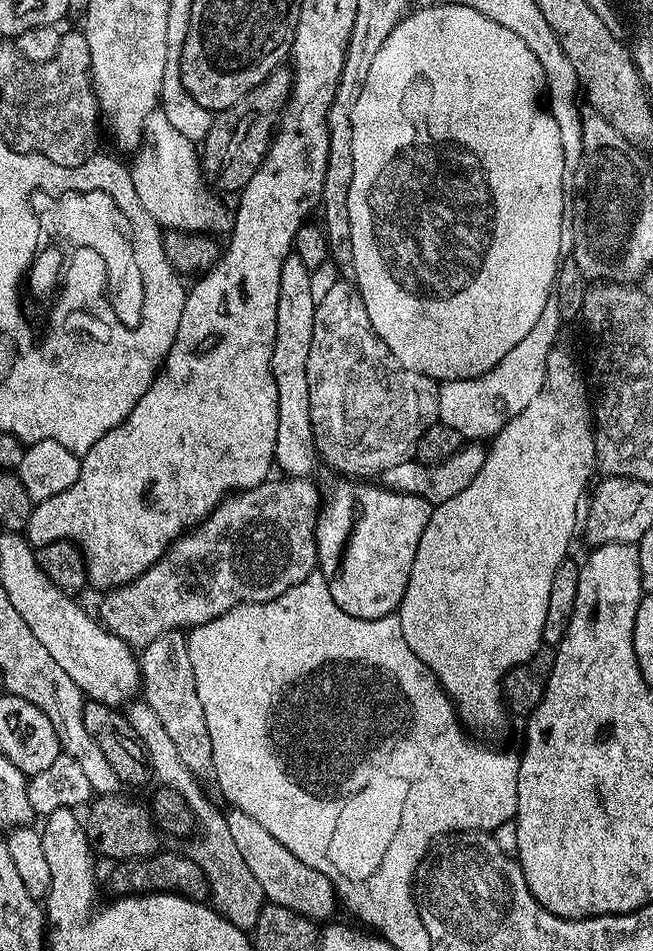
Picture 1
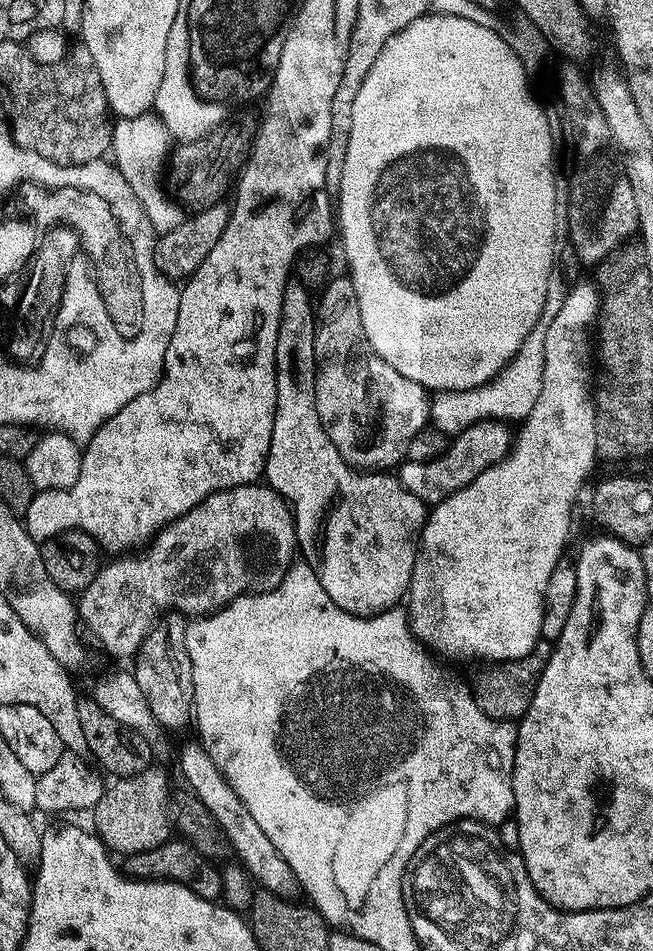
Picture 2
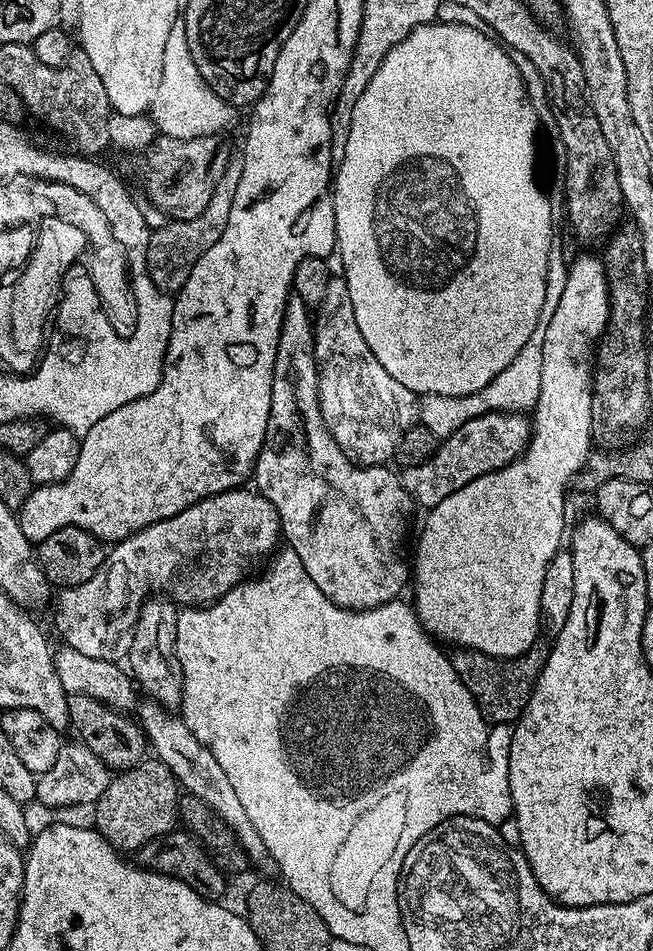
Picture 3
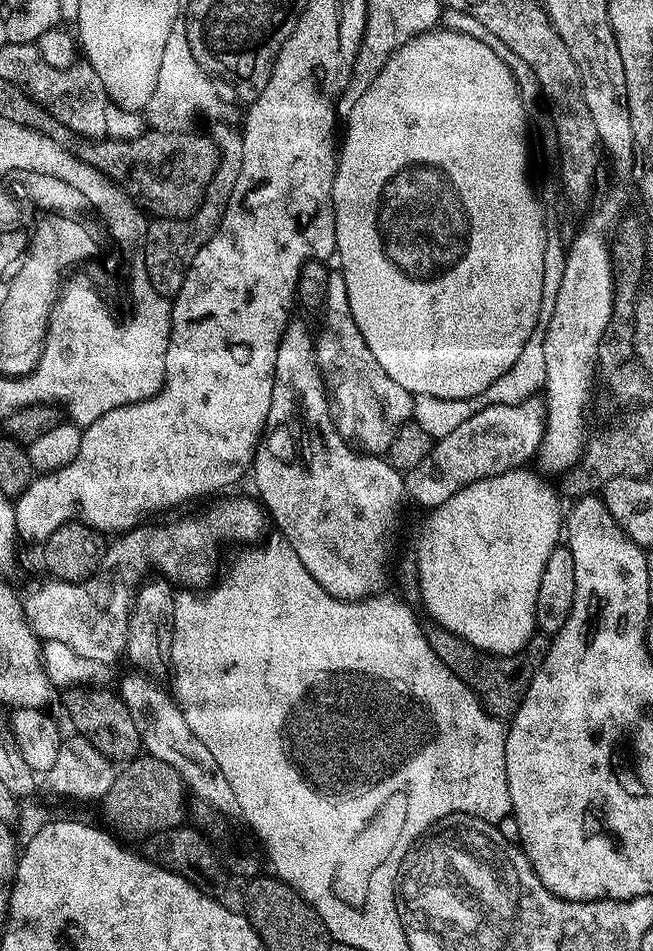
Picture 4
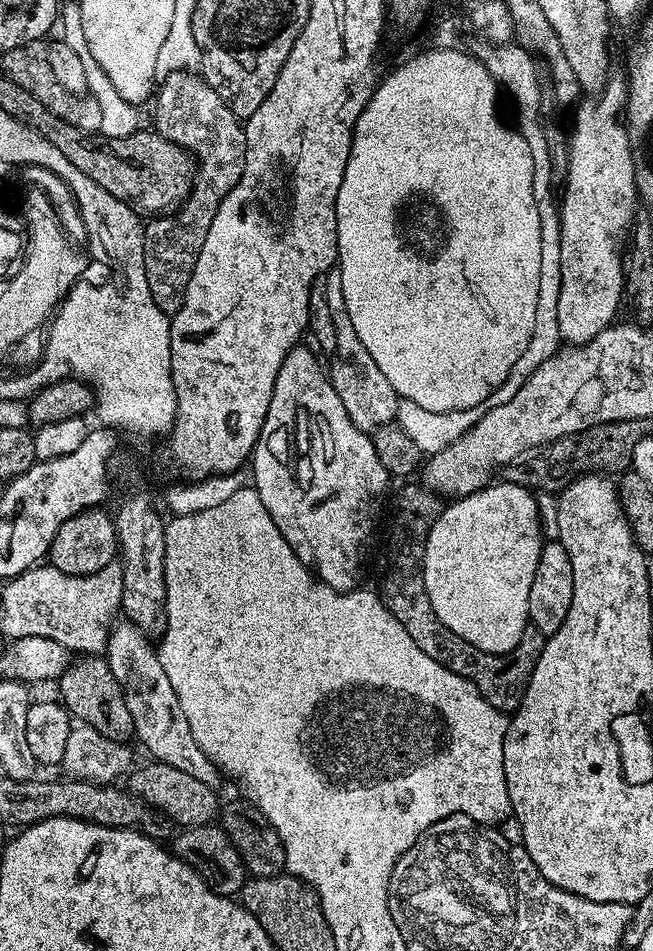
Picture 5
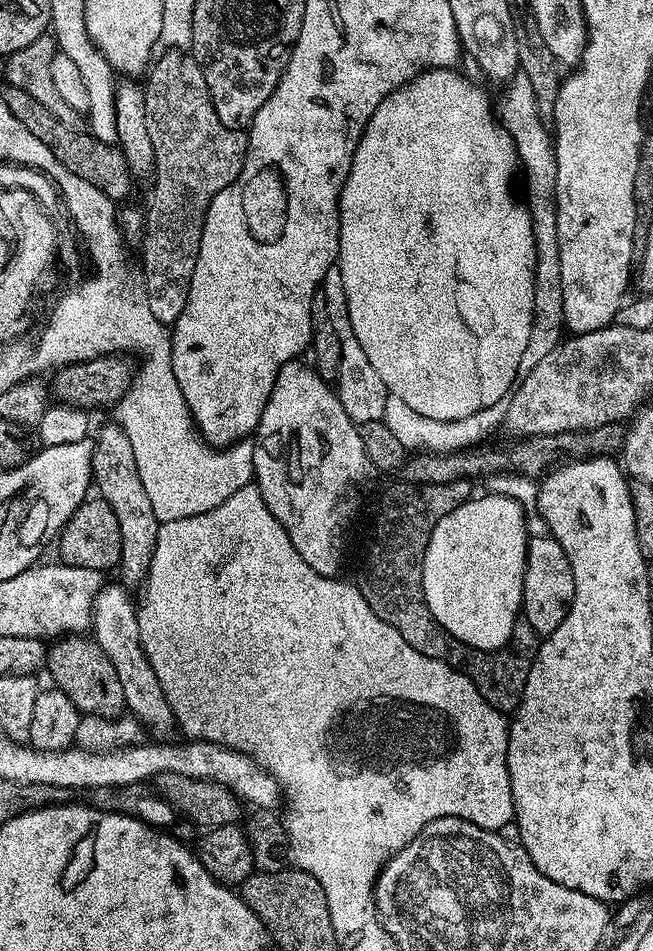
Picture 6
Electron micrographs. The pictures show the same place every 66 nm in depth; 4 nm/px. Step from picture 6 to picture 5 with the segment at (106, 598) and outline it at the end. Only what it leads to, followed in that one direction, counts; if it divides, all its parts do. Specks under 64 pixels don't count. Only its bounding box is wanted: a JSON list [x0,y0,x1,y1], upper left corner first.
[106,618,222,785]

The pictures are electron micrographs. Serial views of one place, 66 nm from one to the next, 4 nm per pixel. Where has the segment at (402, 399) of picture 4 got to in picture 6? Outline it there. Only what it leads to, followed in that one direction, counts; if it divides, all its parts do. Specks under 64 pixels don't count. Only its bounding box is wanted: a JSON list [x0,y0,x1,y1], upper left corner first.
[322,267,389,426]

